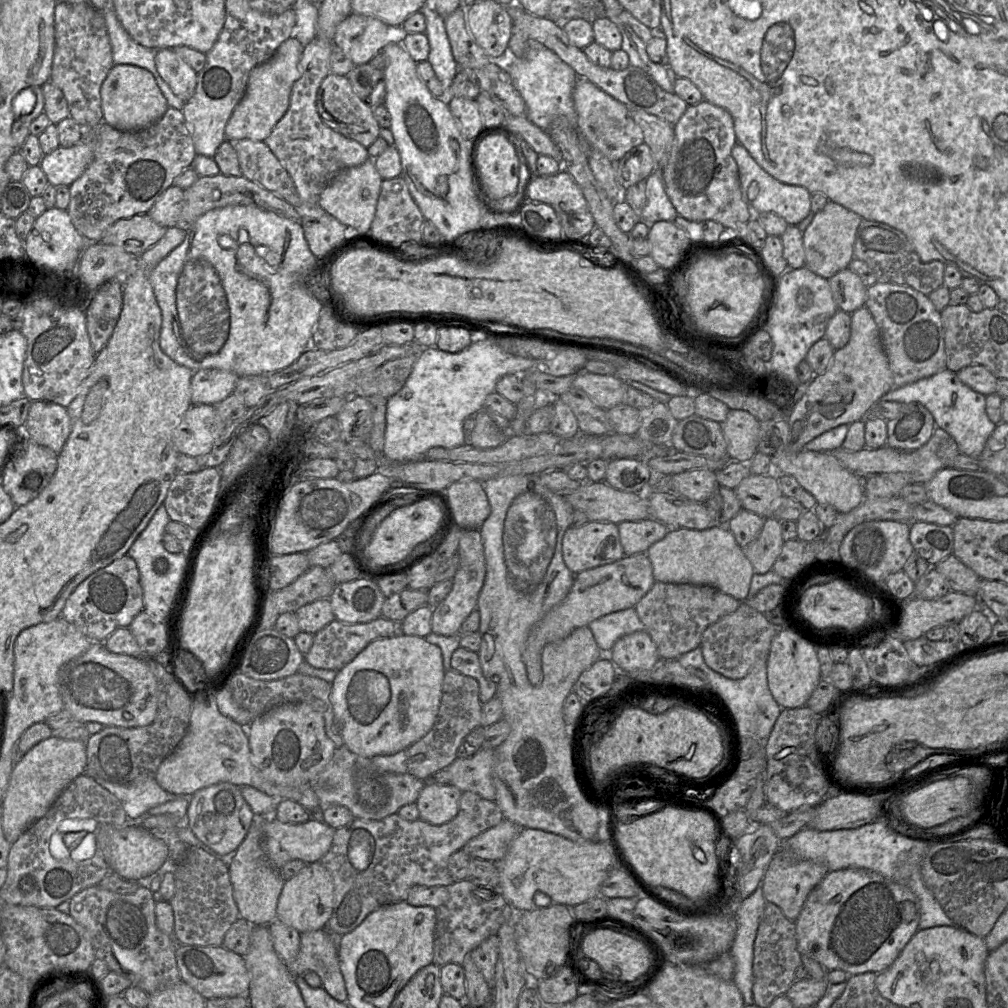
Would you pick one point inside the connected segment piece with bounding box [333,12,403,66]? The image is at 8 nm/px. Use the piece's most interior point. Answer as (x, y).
(360, 37)

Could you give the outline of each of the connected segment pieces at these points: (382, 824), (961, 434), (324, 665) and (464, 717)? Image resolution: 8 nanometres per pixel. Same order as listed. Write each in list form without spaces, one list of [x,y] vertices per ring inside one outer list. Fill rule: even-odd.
[[[466,791],[462,792],[462,795],[460,797],[459,811],[456,817],[453,818],[451,821],[442,825],[432,825],[421,819],[417,819],[415,821],[408,821],[396,813],[389,815],[381,820],[365,820],[355,818],[353,822],[351,822],[350,824],[336,829],[329,851],[319,861],[328,870],[334,882],[334,908],[325,929],[327,930],[327,932],[335,932],[343,936],[355,930],[364,921],[367,915],[369,915],[377,908],[383,905],[406,901],[409,895],[409,891],[413,886],[422,885],[433,887],[433,886],[452,885],[455,881],[448,869],[448,860],[450,856],[454,852],[461,850],[469,840],[478,836],[482,832],[498,825],[503,820],[504,820],[503,814],[495,801],[486,800],[485,798],[481,797],[480,795],[474,792]]]
[[[944,368],[933,376],[920,379],[903,387],[893,388],[880,400],[896,401],[901,404],[921,403],[935,419],[937,427],[945,430],[956,441],[960,453],[978,458],[985,443],[994,431],[994,424],[986,413],[986,396],[962,383],[956,373]]]
[[[378,617],[367,623],[349,624],[334,619],[320,631],[314,634],[313,644],[304,660],[312,667],[340,671],[351,662],[372,641],[378,638],[392,638],[403,634],[402,621],[394,621]]]
[[[451,668],[445,672],[440,707],[431,730],[407,749],[408,773],[424,780],[435,772],[447,768],[457,758],[463,739],[481,726],[482,703],[479,699],[478,682]]]

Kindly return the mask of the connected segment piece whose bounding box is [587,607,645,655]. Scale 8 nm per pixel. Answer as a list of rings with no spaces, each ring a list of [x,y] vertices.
[[[634,607],[601,616],[590,622],[587,627],[603,655],[610,652],[619,638],[637,631],[645,631],[645,626]]]

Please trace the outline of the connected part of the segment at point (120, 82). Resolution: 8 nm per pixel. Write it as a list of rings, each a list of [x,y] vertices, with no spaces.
[[[114,65],[100,89],[103,122],[120,131],[140,131],[157,122],[169,108],[148,70],[134,65]]]

